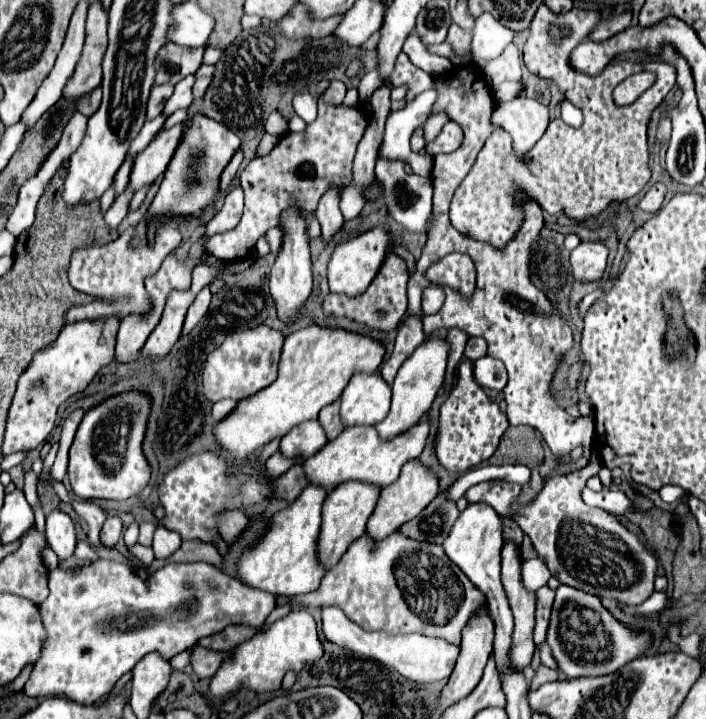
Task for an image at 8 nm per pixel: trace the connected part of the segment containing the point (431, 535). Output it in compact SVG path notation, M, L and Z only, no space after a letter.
M440 491L438 497L434 497L434 501L424 511L420 511L418 517L408 521L400 531L416 541L440 545L448 537L456 517L458 517L456 501L448 499L446 493Z

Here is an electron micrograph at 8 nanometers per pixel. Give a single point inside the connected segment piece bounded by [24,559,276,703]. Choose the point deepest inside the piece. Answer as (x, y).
(101, 619)

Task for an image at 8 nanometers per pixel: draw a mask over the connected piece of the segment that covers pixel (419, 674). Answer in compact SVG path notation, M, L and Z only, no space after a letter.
M322 607L322 625L324 625L322 631L326 641L340 645L342 649L348 649L352 653L358 653L360 657L388 665L396 669L402 677L416 683L432 683L432 681L448 679L459 655L460 646L450 645L442 639L422 637L418 633L390 635L384 631L364 631L360 625L350 621L340 607Z

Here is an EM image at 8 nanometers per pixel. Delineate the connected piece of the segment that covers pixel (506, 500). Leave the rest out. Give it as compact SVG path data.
M592 452L584 469L568 475L554 475L552 479L548 479L542 491L530 503L520 503L516 507L522 487L500 479L484 481L470 487L466 491L466 499L468 503L484 501L494 507L498 515L516 521L524 535L532 539L534 549L548 565L552 577L556 577L560 583L580 589L584 593L592 593L596 597L608 597L620 603L638 605L646 601L654 591L658 561L642 545L642 541L618 521L616 515L584 505L580 491L586 487L586 481L592 475L598 475L602 467L597 452Z

